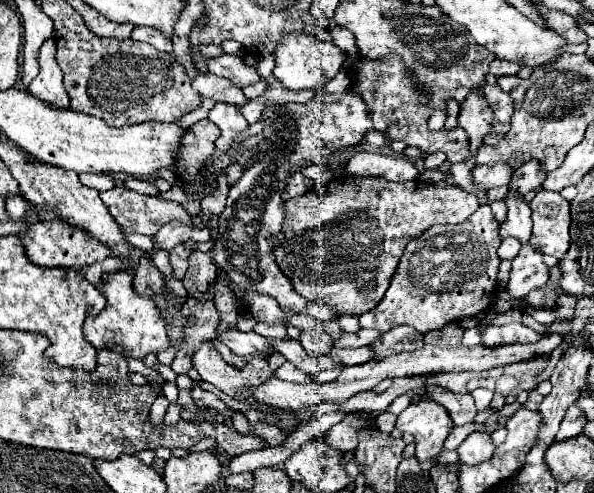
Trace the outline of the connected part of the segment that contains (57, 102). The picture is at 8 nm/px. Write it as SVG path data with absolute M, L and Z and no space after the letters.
M53 38L43 42L37 62L39 62L39 74L29 84L29 92L35 98L47 102L49 106L67 108L69 96L63 86L63 72L55 62L55 40Z

